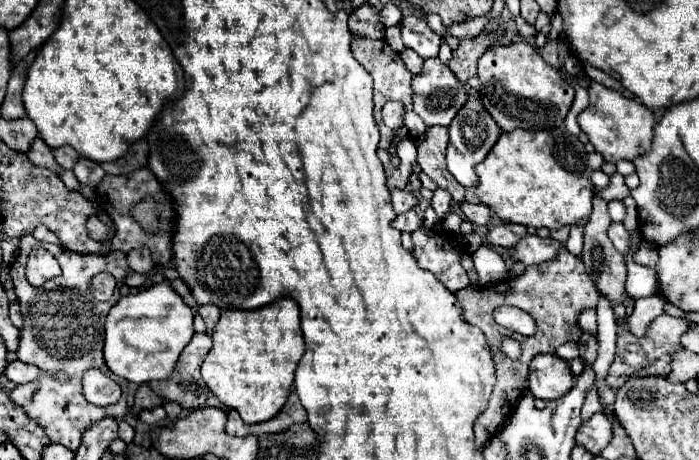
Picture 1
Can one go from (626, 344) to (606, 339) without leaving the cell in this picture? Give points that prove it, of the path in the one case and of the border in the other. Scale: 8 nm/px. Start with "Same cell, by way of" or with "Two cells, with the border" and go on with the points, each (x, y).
Two cells, with the border (616, 392), (606, 384), (605, 379), (616, 357), (619, 323)

